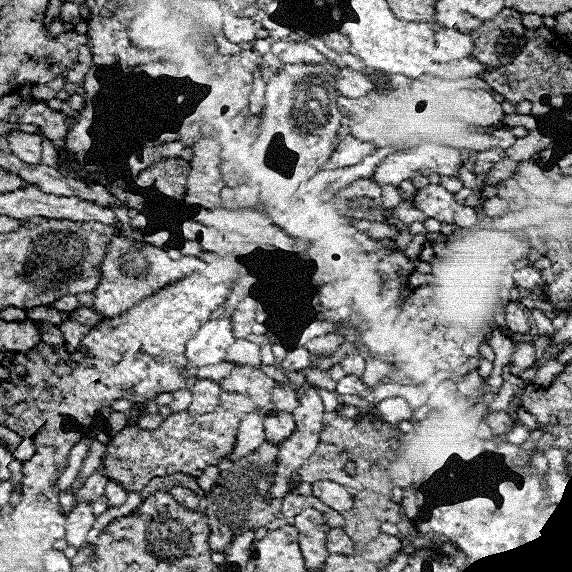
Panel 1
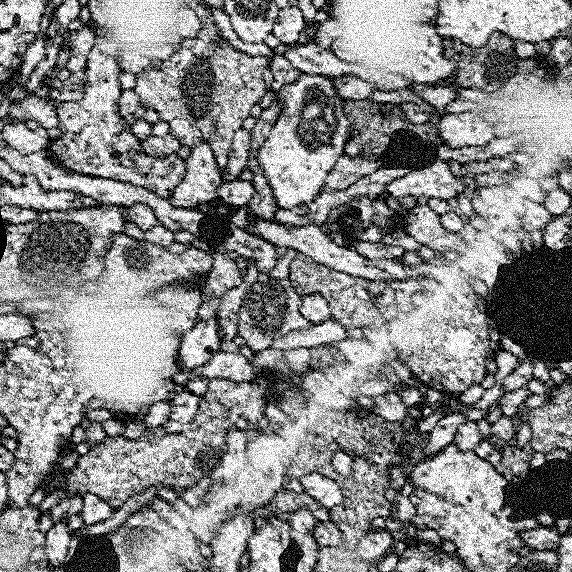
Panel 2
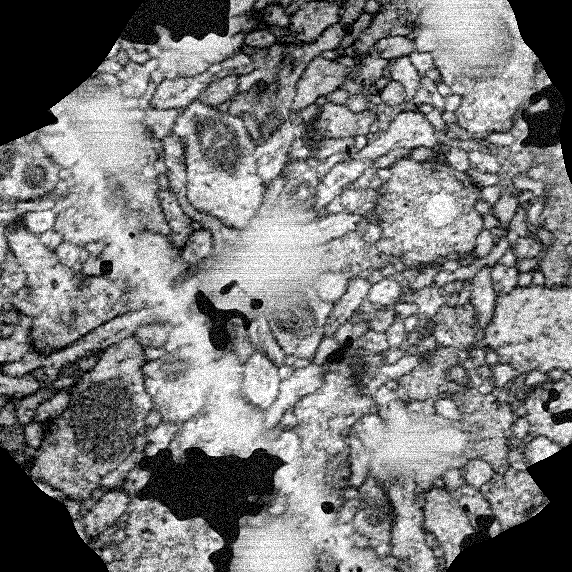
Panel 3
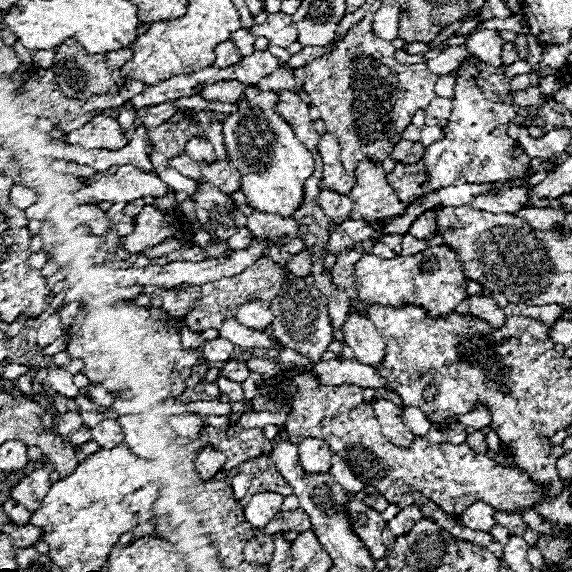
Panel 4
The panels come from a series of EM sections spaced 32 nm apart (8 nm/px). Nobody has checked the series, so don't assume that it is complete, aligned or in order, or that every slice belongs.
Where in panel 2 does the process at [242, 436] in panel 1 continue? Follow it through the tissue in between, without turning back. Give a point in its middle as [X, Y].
[235, 460]

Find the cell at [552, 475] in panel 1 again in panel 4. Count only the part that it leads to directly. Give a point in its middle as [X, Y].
[12, 456]

